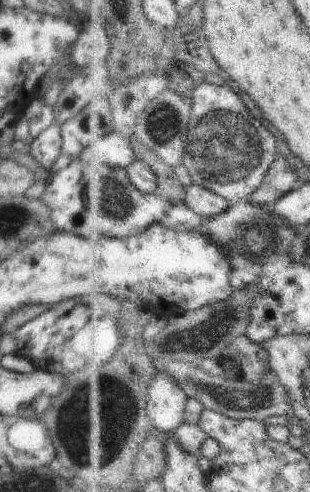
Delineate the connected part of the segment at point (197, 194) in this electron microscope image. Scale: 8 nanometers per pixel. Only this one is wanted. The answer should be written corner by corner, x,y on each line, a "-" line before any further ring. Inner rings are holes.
193,183
185,195
185,201
197,212
204,216
215,217
225,213
233,203
219,195
216,191

